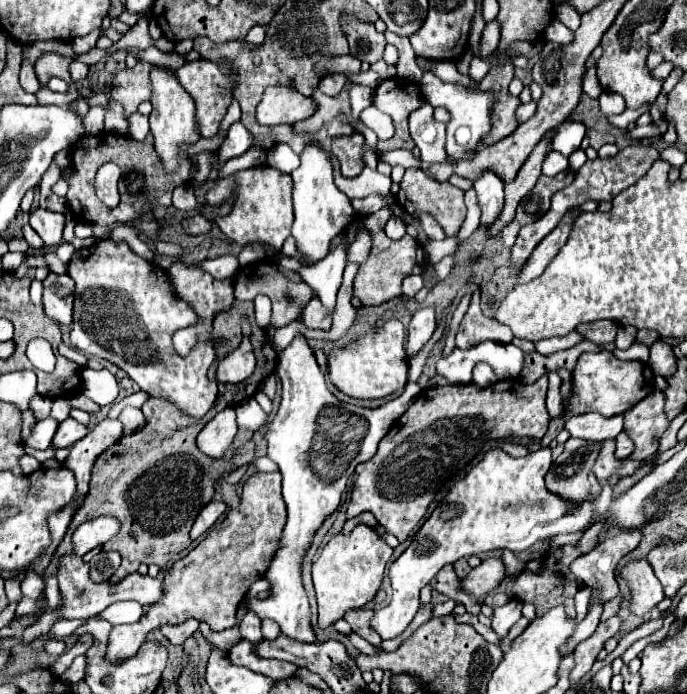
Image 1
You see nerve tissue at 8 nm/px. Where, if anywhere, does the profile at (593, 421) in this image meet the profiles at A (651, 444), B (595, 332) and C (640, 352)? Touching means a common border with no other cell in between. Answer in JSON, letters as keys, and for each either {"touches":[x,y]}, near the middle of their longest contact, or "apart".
{"A":{"touches":[622,421]},"B":"apart","C":"apart"}

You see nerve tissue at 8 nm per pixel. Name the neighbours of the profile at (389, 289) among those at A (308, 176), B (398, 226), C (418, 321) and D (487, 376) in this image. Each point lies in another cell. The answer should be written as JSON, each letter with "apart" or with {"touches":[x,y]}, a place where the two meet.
{"A":{"touches":[341,233]},"B":{"touches":[389,236]},"C":"apart","D":"apart"}

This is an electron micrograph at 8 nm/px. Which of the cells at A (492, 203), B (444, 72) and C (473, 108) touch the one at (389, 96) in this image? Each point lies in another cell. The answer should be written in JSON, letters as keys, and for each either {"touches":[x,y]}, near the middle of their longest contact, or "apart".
{"A":"apart","B":"apart","C":{"touches":[421,92]}}

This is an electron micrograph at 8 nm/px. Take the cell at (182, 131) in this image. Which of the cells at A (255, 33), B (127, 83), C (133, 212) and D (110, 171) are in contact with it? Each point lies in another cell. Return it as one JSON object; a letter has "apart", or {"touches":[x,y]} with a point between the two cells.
{"A":"apart","B":{"touches":[150,83]},"C":{"touches":[162,160]},"D":"apart"}

